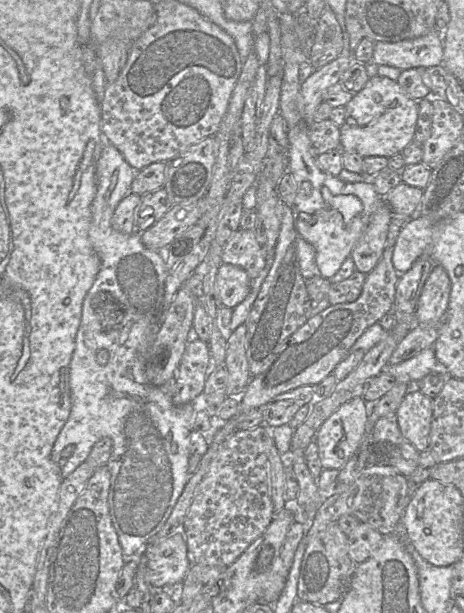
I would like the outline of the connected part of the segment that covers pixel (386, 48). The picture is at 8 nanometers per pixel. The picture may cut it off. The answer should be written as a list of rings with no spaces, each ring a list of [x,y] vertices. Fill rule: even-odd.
[[[437,28],[427,34],[398,42],[375,42],[372,62],[400,70],[429,68],[443,63],[442,32]]]

